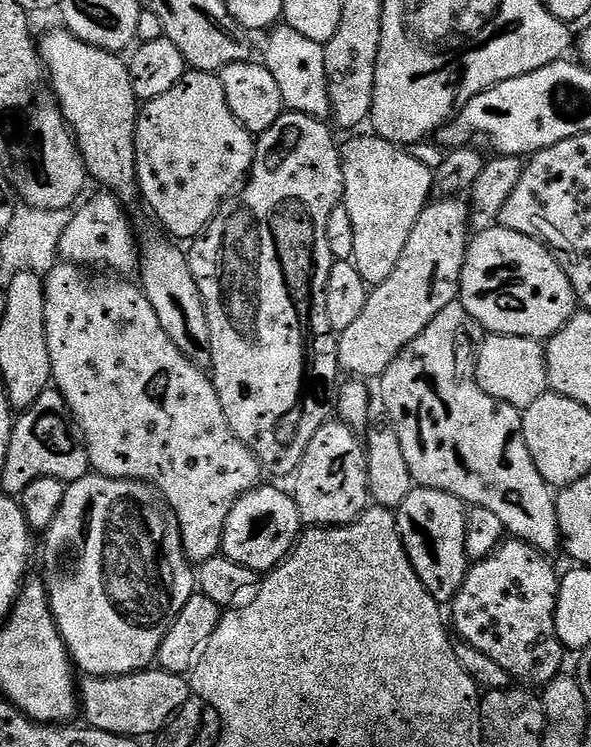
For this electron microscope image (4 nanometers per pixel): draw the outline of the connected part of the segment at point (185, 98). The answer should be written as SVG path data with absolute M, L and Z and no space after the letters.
M195 70L185 71L184 77L172 89L166 90L166 94L158 94L158 98L147 101L139 109L136 118L138 192L141 197L144 195L149 210L165 228L163 231L177 241L191 242L201 236L206 225L224 205L224 201L241 187L242 181L251 173L255 156L256 140L253 133L248 132L246 126L238 122L238 118L234 118L230 102L226 102L226 90L222 90L219 75Z

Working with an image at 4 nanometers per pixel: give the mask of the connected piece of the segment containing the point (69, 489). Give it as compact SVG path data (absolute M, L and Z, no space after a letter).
M89 474L65 487L62 506L58 506L58 514L54 514L47 528L43 529L42 536L44 536L42 580L48 589L48 607L52 610L52 617L56 620L64 645L68 647L68 655L72 657L73 665L79 671L81 668L85 677L130 675L132 672L147 669L159 657L162 638L171 628L172 621L198 588L193 561L189 560L184 552L184 543L180 540L180 528L166 511L165 505L158 499L157 493L143 480L119 480L109 476Z

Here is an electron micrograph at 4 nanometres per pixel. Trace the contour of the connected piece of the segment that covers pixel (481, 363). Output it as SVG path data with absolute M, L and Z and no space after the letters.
M491 334L483 337L485 340L479 344L474 352L474 363L476 365L476 384L495 400L501 400L503 404L509 404L521 410L529 408L538 398L549 391L548 387L548 354L545 345L534 338L518 338L506 334Z

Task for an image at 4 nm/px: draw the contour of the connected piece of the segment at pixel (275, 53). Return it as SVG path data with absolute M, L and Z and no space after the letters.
M285 23L273 27L267 36L268 45L264 48L262 62L270 70L270 74L274 74L278 90L282 90L285 109L317 118L327 117L332 108L324 61L325 45L310 42L310 38L298 34L298 30Z

